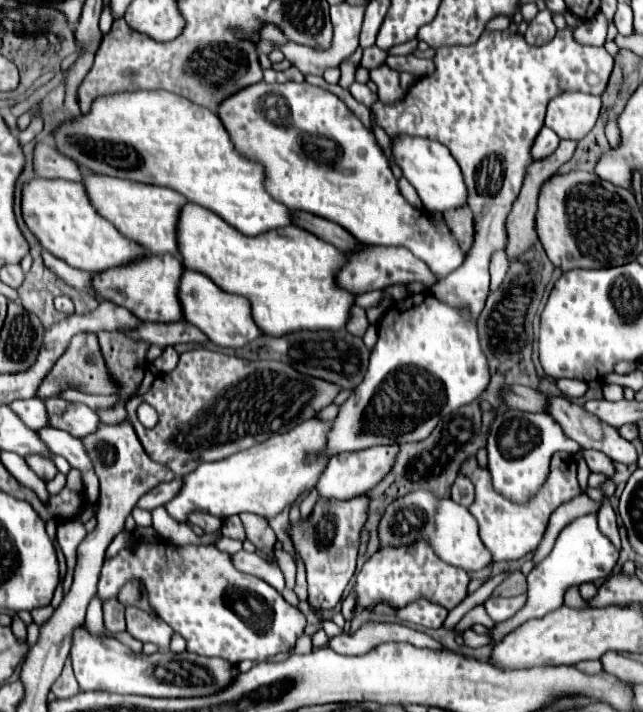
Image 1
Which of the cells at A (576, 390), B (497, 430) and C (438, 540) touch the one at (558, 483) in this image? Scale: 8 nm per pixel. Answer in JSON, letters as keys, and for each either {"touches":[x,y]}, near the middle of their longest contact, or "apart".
{"A":"apart","B":{"touches":[537,493]},"C":{"touches":[479,535]}}

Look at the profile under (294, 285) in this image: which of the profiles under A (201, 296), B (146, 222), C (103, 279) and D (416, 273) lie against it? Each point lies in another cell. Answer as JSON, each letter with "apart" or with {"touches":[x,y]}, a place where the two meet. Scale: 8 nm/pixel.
{"A":{"touches":[230,293]},"B":{"touches":[178,227]},"C":{"touches":[181,262]},"D":{"touches":[338,279]}}

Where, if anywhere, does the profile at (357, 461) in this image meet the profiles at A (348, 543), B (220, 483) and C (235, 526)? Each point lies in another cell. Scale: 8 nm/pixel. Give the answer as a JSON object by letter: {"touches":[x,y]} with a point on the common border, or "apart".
{"A":{"touches":[342,499]},"B":{"touches":[319,476]},"C":"apart"}

